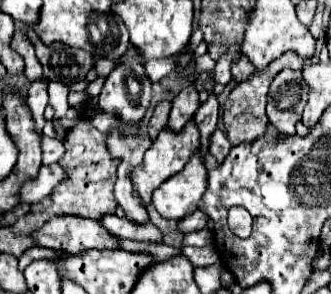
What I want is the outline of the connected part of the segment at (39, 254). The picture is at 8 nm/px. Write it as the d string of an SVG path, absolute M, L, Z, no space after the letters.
M32 247L20 258L18 258L18 267L20 268L21 271L24 271L24 269L33 261L39 260L39 259L49 259L49 260L59 260L64 256L65 252L62 250L52 250L50 248L43 248L43 247Z

